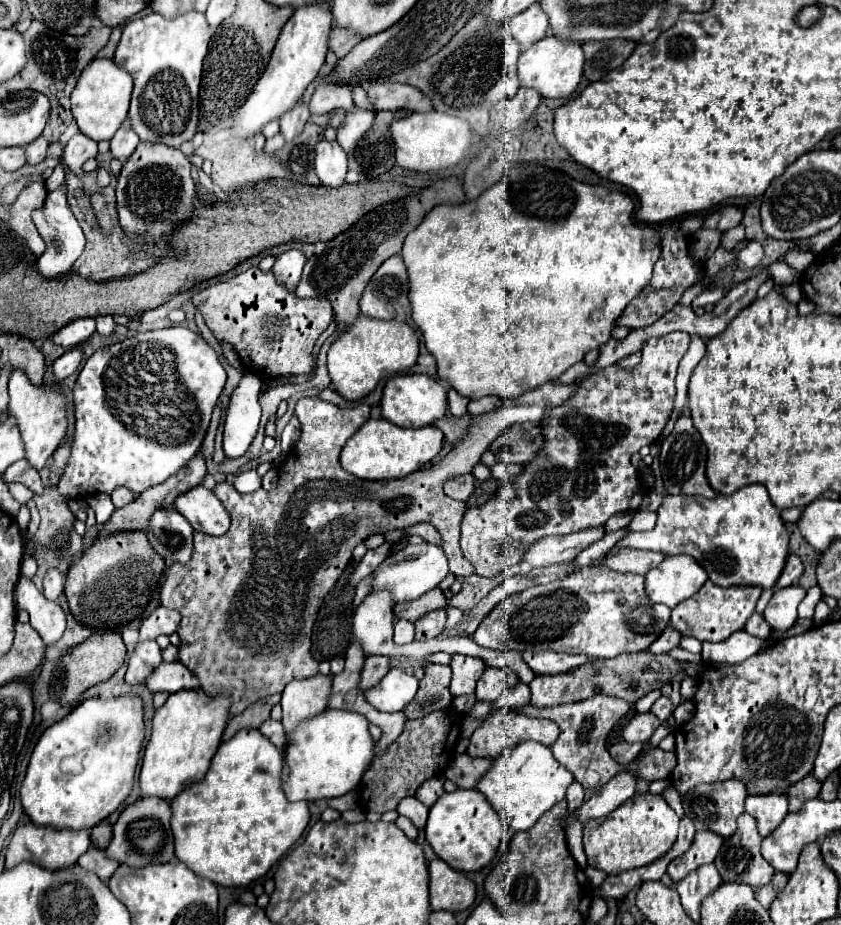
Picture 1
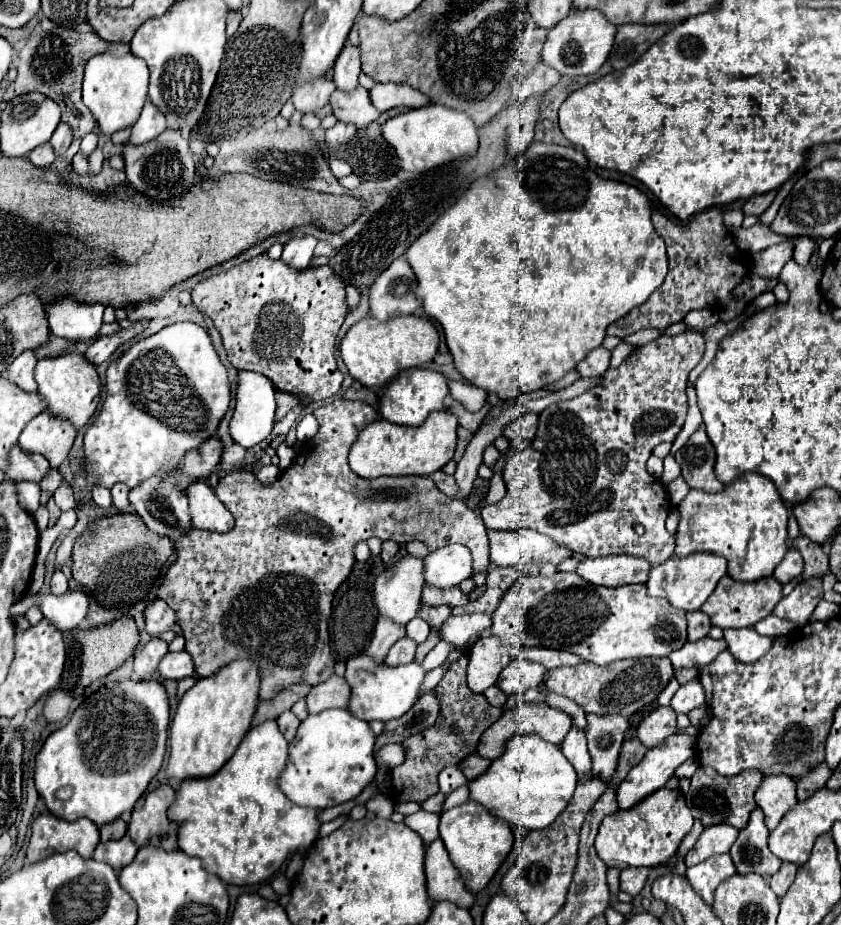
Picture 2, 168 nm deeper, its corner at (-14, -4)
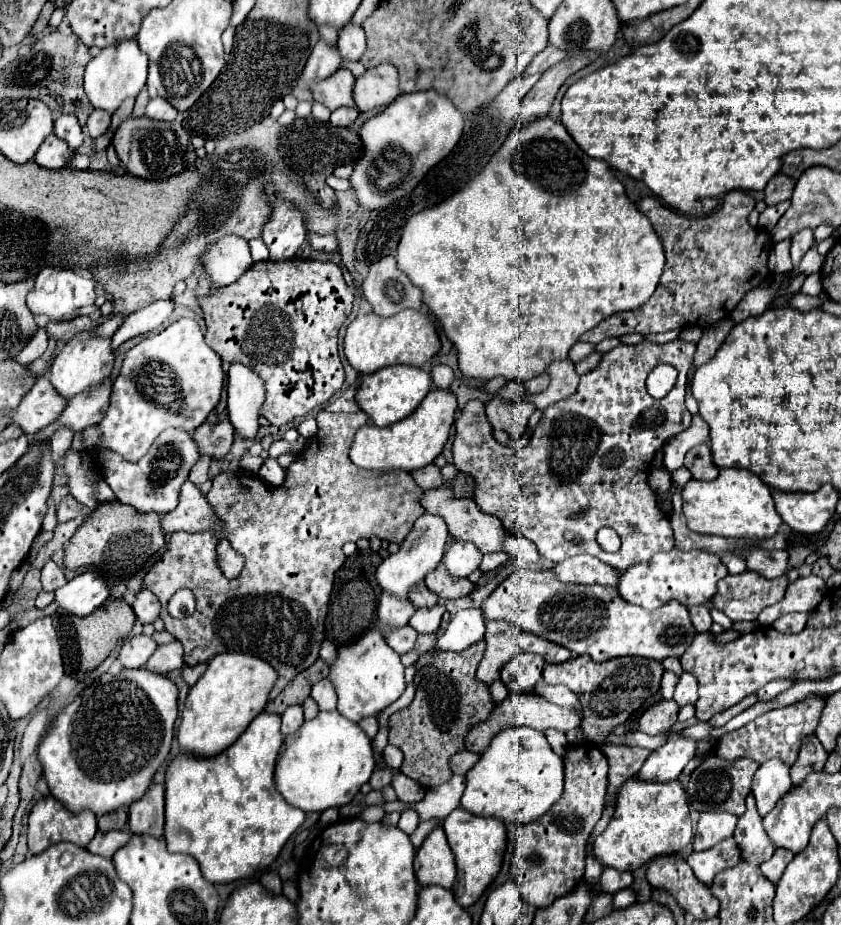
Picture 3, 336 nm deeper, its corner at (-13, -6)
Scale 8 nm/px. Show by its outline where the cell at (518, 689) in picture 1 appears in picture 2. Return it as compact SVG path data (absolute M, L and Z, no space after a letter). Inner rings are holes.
M576 727L570 729L570 741L562 743L562 753L574 765L578 773L578 781L588 781L592 777L592 759L586 749L586 737Z

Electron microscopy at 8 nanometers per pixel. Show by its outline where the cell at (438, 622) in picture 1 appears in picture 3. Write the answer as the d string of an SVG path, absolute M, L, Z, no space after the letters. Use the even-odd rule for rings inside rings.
M419 583L411 589L411 603L415 605L415 609L431 609L439 603L439 597L435 597L435 593L431 593L429 589L425 589L425 583Z

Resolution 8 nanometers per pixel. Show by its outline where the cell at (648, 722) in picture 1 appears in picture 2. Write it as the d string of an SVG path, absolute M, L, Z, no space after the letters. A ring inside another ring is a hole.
M658 707L646 715L638 727L638 739L650 749L676 733L676 713L672 707Z

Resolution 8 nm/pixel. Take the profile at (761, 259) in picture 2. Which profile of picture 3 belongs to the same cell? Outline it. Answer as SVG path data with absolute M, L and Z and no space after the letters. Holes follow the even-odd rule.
M803 229L799 231L795 237L791 237L791 261L797 267L801 257L815 245L813 241L813 231L811 229Z

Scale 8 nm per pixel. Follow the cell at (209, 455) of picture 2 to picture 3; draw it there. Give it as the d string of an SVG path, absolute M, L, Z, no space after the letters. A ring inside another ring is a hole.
M229 419L203 423L199 429L195 429L193 441L199 445L201 455L207 455L211 459L221 459L229 453L233 445L233 425L229 423Z

